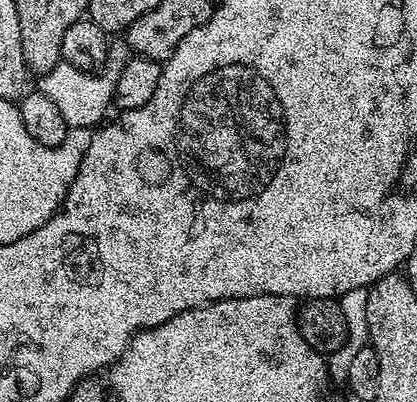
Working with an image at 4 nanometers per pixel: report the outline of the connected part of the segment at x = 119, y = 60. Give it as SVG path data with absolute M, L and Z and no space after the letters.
M119 42L115 48L113 45L108 52L108 68L111 68L112 72L87 70L65 62L59 62L56 66L52 66L52 70L41 73L39 80L42 81L39 84L37 81L37 91L43 92L58 107L60 114L64 114L67 129L93 129L107 119L106 111L112 108L114 104L114 83L118 81L118 73L121 72L127 59L127 45Z

